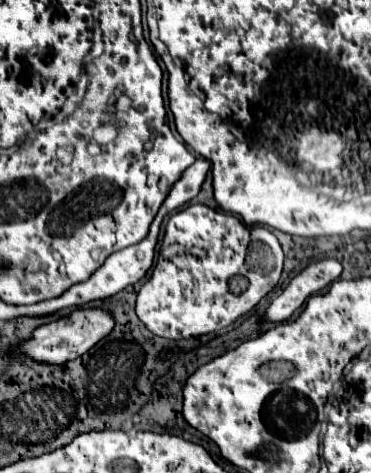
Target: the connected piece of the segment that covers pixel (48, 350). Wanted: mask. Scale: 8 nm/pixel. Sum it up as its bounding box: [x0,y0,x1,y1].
[21,308,115,364]

